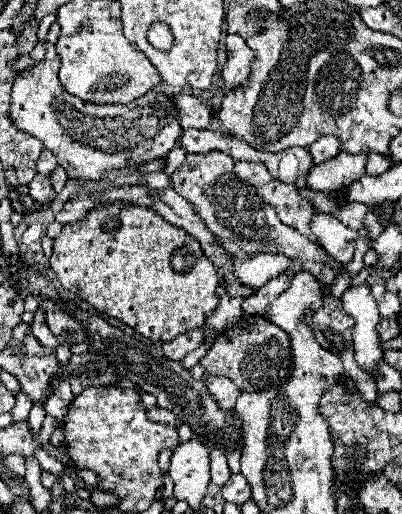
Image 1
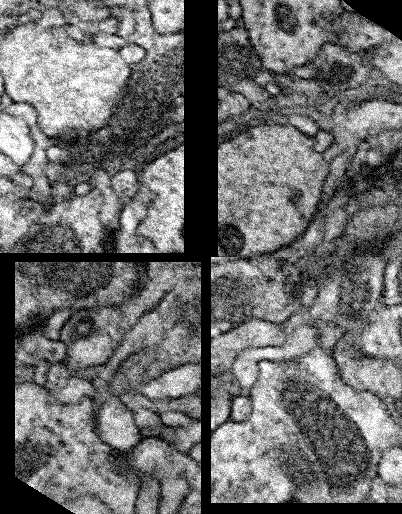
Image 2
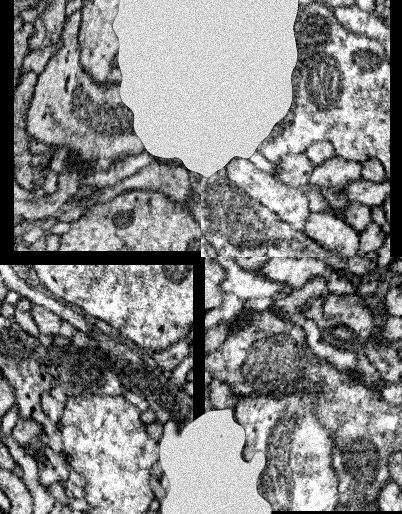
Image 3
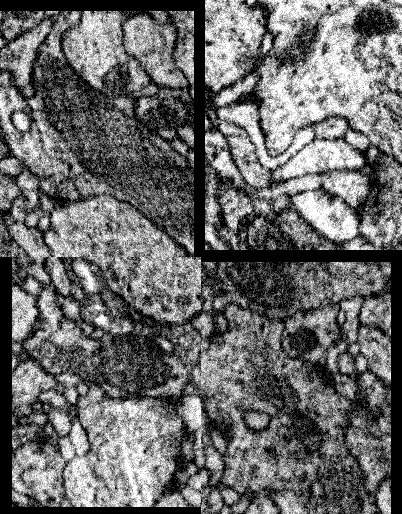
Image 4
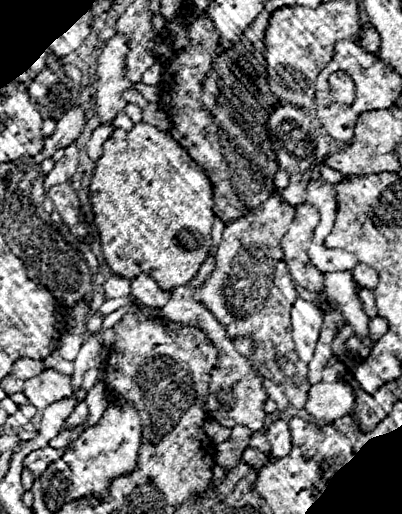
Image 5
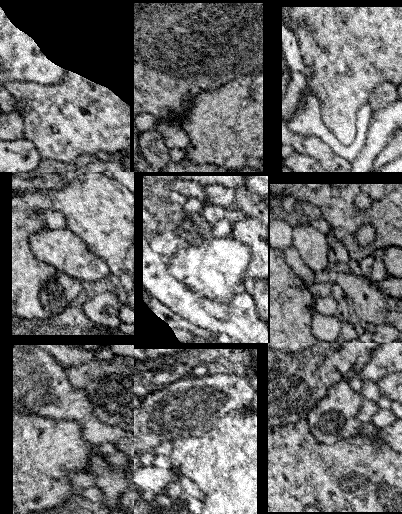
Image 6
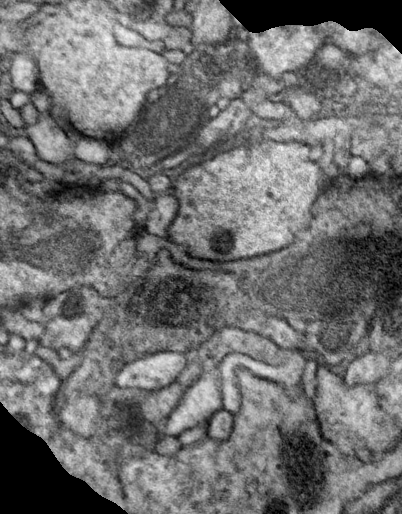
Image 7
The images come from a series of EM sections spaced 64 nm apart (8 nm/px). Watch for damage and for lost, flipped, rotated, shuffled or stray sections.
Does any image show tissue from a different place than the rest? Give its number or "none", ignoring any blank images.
none

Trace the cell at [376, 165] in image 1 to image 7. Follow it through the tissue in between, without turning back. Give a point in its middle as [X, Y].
[167, 445]

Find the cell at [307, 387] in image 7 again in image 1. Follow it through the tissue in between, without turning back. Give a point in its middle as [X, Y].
[193, 114]

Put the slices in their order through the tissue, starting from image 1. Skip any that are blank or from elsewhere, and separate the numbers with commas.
1, 3, 2, 5, 7, 4, 6

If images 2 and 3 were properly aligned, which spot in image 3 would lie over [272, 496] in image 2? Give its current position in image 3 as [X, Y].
[362, 78]

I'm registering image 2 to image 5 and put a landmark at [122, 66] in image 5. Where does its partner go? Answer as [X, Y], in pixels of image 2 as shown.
[376, 124]

